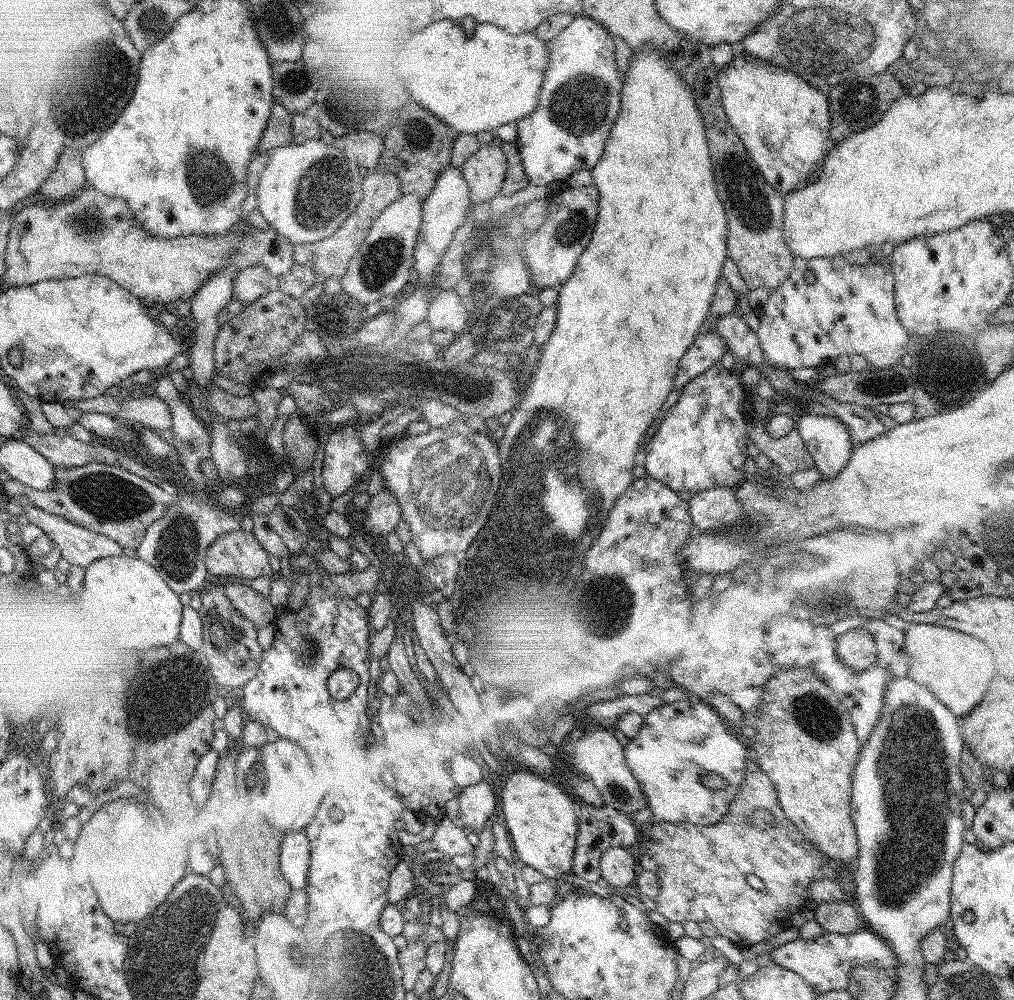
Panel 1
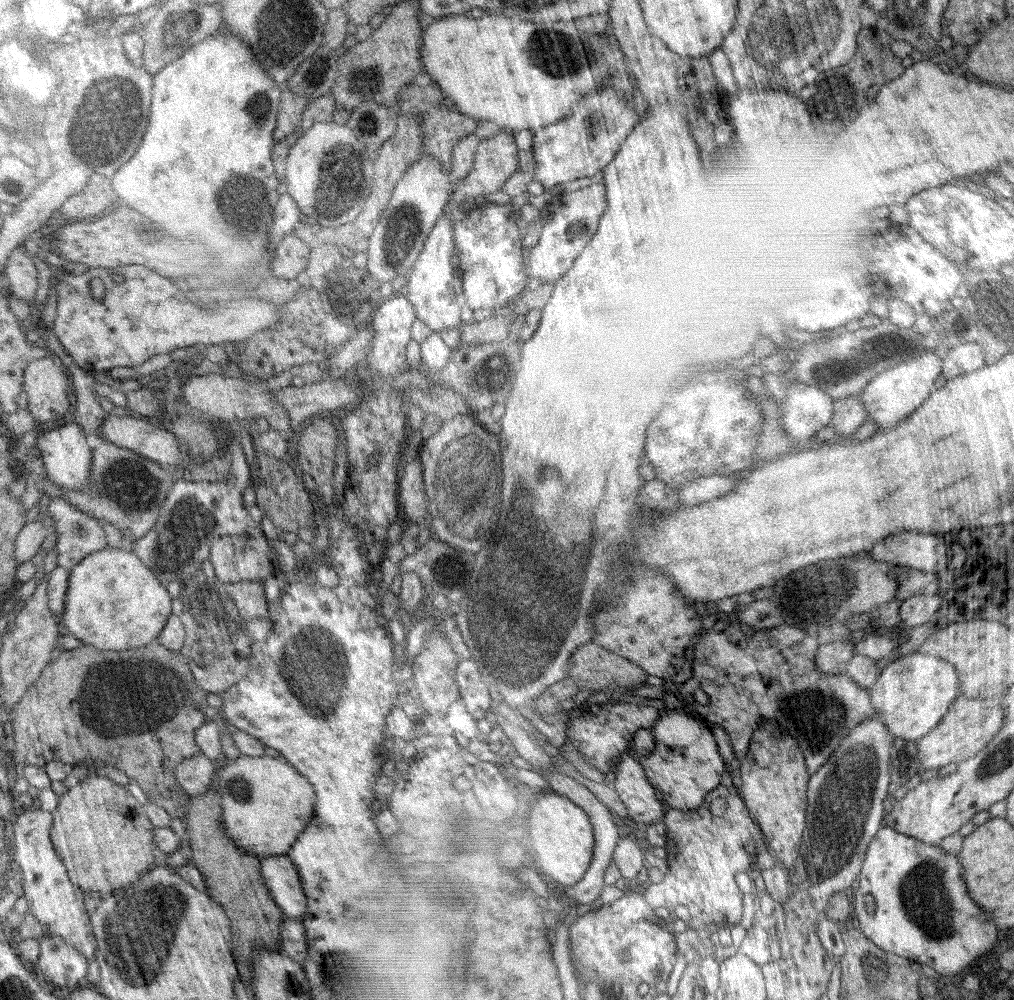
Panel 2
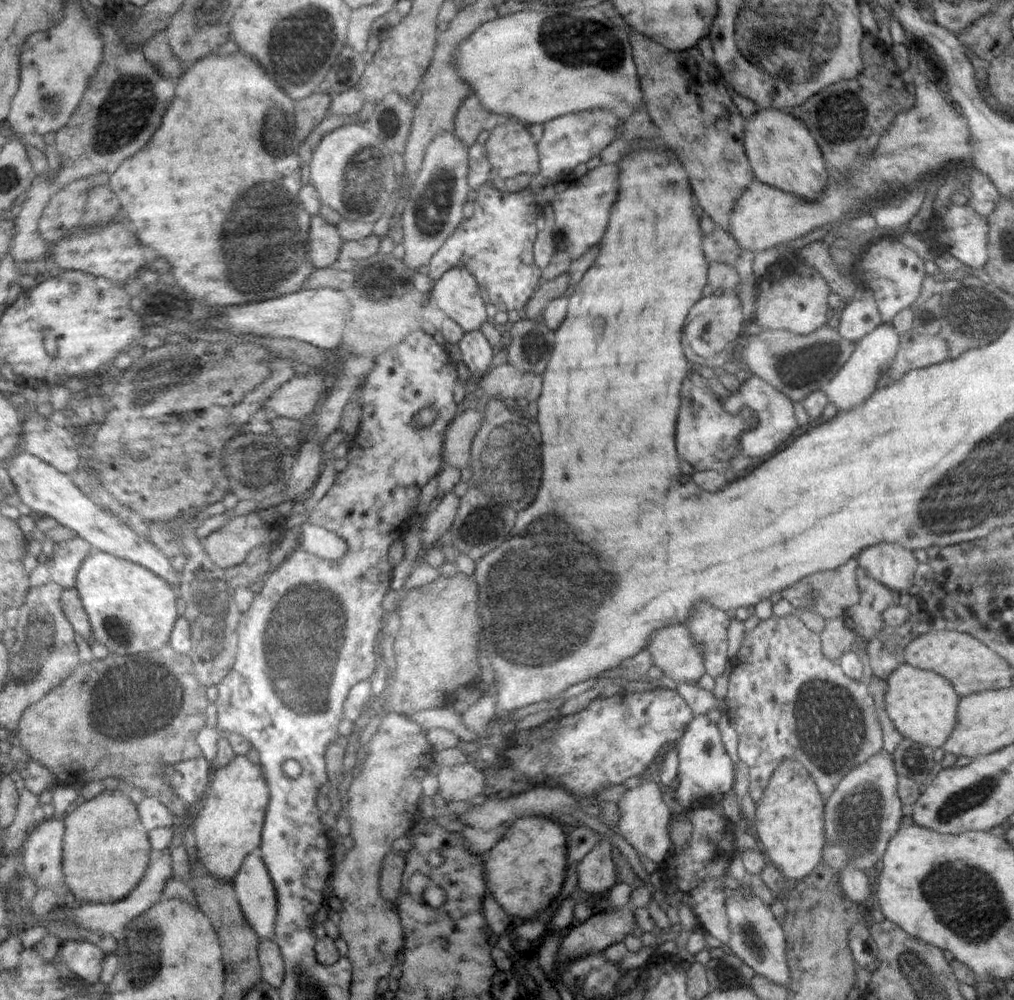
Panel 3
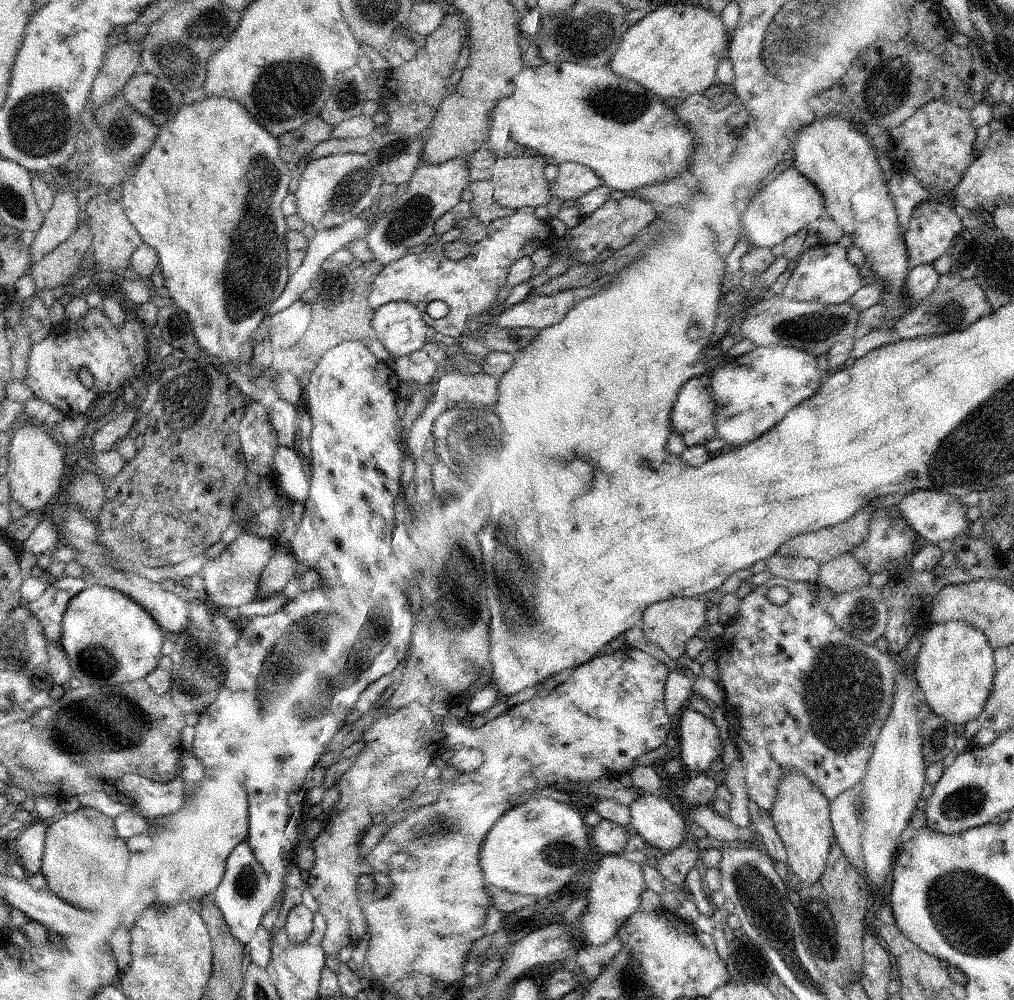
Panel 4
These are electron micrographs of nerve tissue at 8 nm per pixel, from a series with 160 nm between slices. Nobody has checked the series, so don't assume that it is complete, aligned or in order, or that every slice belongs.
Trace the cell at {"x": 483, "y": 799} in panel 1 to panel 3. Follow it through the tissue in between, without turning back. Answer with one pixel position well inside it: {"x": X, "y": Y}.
{"x": 459, "y": 782}

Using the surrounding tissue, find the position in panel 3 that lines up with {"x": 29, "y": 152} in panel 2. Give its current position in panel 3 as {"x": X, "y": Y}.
{"x": 36, "y": 144}

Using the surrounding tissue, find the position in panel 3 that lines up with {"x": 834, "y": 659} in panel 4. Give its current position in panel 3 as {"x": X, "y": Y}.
{"x": 829, "y": 693}

